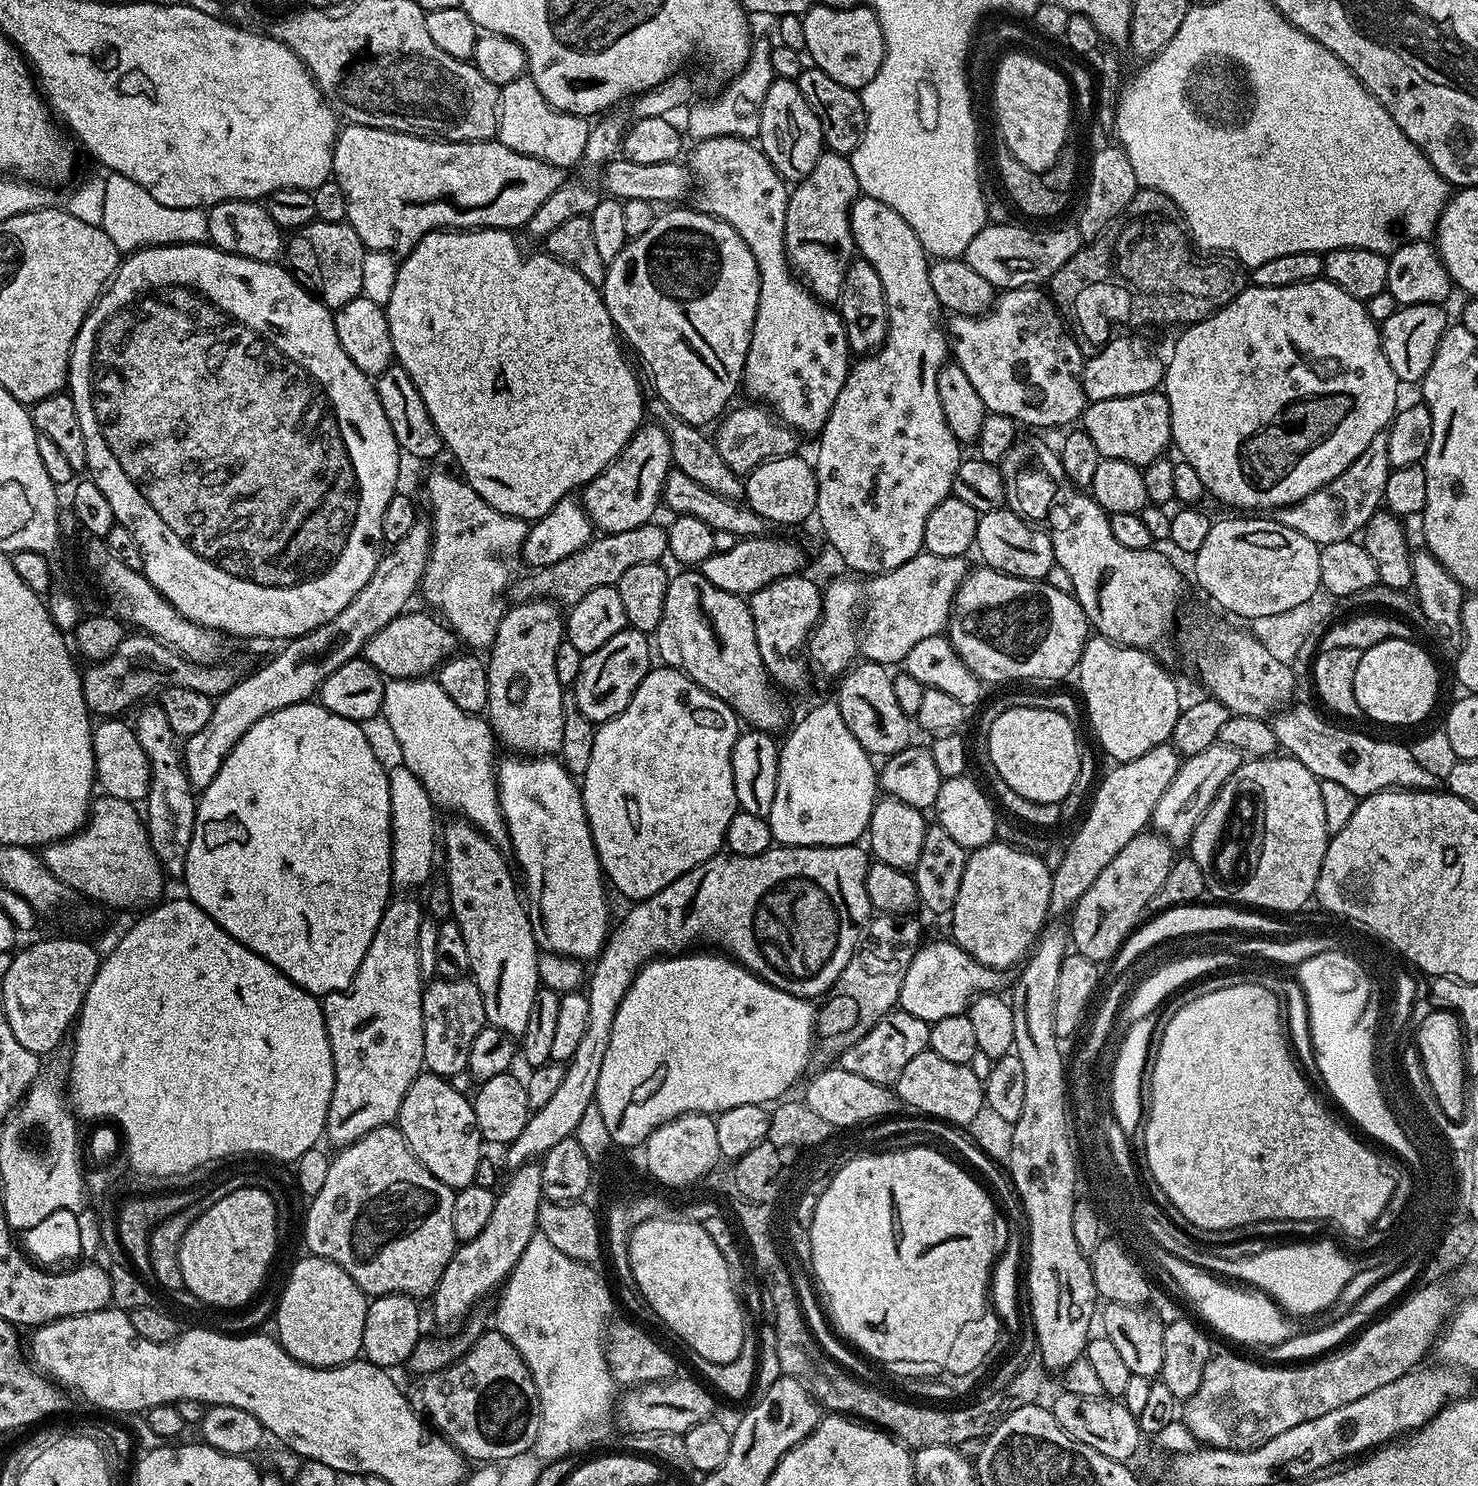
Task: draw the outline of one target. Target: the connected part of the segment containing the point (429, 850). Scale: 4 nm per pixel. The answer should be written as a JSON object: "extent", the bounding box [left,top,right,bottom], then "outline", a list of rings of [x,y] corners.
{"extent":[388,762,438,890],"outline":[[[396,762],[388,768],[390,782],[390,822],[392,823],[392,882],[397,889],[412,890],[424,884],[432,876],[432,859],[438,856],[438,824],[436,828],[437,805],[432,803],[426,786],[403,762]]]}

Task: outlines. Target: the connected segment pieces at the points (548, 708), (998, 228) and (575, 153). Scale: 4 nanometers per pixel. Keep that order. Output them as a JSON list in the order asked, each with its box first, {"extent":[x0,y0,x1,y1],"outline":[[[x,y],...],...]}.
[{"extent":[486,600,566,758],"outline":[[[526,600],[523,602],[516,602],[505,611],[502,622],[498,626],[498,634],[494,638],[490,651],[486,657],[486,667],[488,671],[489,680],[489,700],[486,709],[486,719],[492,726],[493,733],[501,745],[504,744],[509,749],[507,750],[512,754],[519,754],[524,758],[548,758],[553,754],[559,753],[562,746],[562,714],[564,713],[564,698],[566,695],[565,685],[558,682],[558,673],[554,671],[554,654],[558,650],[558,646],[566,638],[566,620],[562,615],[560,616],[561,609],[557,607],[551,600]]]},{"extent":[962,222,1082,290],"outline":[[[989,222],[981,232],[974,234],[974,238],[970,238],[962,259],[998,290],[1030,288],[1047,285],[1052,275],[1062,270],[1081,246],[1082,237],[1076,226],[1056,228],[1053,232],[1031,232],[1015,222]]]},{"extent":[496,76,591,169],"outline":[[[528,76],[501,85],[500,89],[500,118],[496,135],[500,143],[516,153],[536,157],[563,169],[583,159],[591,128],[585,117],[556,110],[546,102],[537,84]]]}]

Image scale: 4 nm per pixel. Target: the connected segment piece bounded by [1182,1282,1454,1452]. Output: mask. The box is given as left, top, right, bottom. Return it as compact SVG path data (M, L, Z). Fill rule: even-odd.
M1428 1282L1425 1285L1425 1288L1420 1288L1417 1292L1409 1291L1395 1307L1385 1311L1379 1318L1373 1319L1355 1339L1329 1351L1323 1357L1325 1360L1316 1358L1311 1362L1301 1363L1301 1368L1273 1366L1268 1362L1255 1364L1254 1361L1243 1360L1240 1356L1213 1355L1204 1371L1202 1386L1198 1386L1192 1397L1183 1401L1183 1424L1192 1431L1192 1436L1201 1445L1245 1452L1270 1442L1270 1438L1278 1438L1278 1434L1290 1430L1290 1426L1310 1422L1310 1418L1322 1418L1322 1414L1330 1414L1330 1410L1338 1410L1338 1406L1347 1406L1350 1402L1363 1398L1365 1394L1372 1393L1373 1390L1390 1386L1390 1382L1413 1371L1421 1363L1419 1360L1427 1352L1433 1351L1453 1311L1454 1303L1452 1304L1446 1289L1439 1288L1441 1285L1436 1282Z

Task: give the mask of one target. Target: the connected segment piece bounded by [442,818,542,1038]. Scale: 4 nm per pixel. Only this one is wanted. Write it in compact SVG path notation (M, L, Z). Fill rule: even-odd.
M452 818L442 828L442 860L444 872L448 875L446 885L449 902L453 904L452 917L462 930L462 939L466 941L468 970L470 979L478 986L482 994L482 1006L486 1010L486 1021L491 1027L510 1034L513 1038L523 1036L530 1010L534 1007L534 998L540 991L540 957L536 935L532 929L532 920L528 916L525 901L522 899L518 880L512 877L508 864L499 847L486 839L470 821L463 818Z

